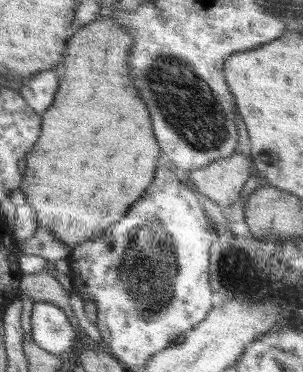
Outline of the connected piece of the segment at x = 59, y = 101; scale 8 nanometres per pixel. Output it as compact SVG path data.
M112 17L96 19L76 31L68 41L68 59L61 65L64 77L60 78L54 101L41 115L40 139L23 162L19 189L36 213L38 227L52 233L70 250L84 241L100 237L118 222L118 217L122 218L128 212L128 207L142 197L154 179L160 149L152 135L150 115L128 79L130 69L126 69L126 53L132 46L134 37L130 31L116 25Z

